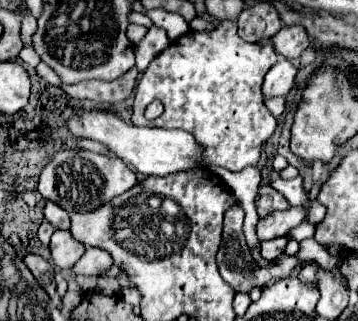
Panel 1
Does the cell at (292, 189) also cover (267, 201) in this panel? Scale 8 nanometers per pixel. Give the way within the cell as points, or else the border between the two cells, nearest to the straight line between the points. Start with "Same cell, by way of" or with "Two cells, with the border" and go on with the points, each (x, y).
Two cells, with the border (270, 184), (270, 186), (272, 186), (274, 190), (277, 190), (280, 194), (282, 194), (284, 198), (286, 198), (286, 200), (290, 203), (290, 207)

